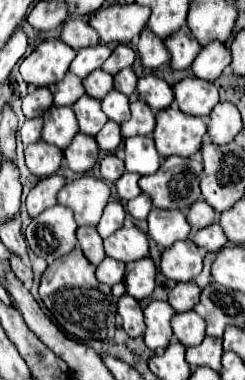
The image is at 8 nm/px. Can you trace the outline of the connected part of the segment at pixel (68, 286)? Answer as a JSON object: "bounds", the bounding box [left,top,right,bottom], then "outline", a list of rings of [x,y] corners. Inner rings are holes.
{"bounds":[40,248,116,340],"outline":[[[74,248],[66,258],[58,258],[58,262],[52,262],[44,270],[40,282],[40,298],[68,334],[80,340],[106,340],[112,334],[116,316],[112,290],[110,286],[96,280],[94,266],[86,260],[80,248]]]}

